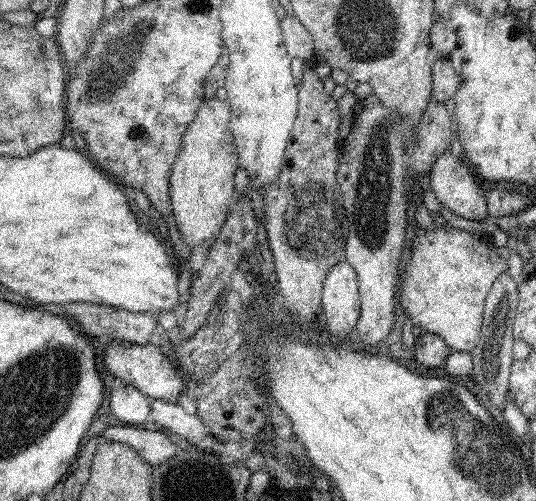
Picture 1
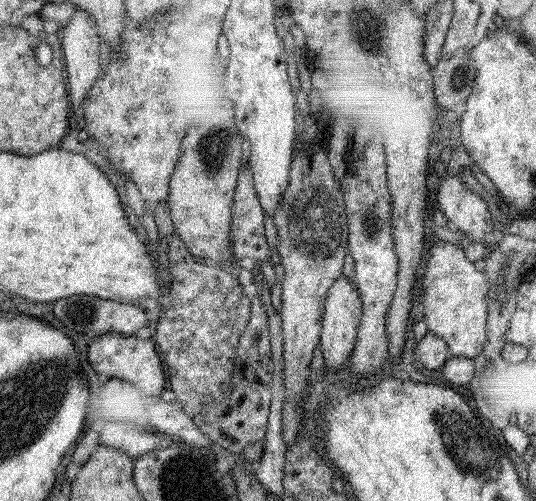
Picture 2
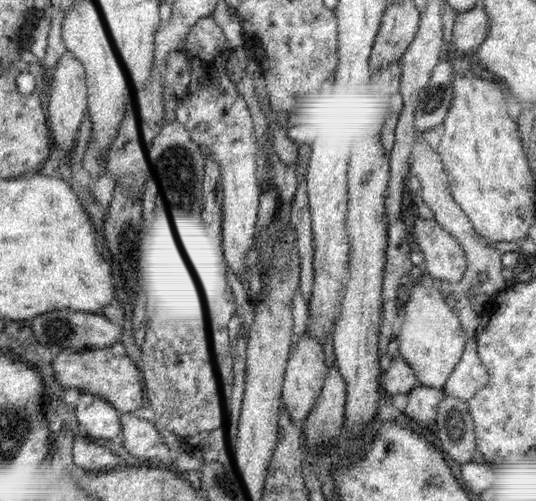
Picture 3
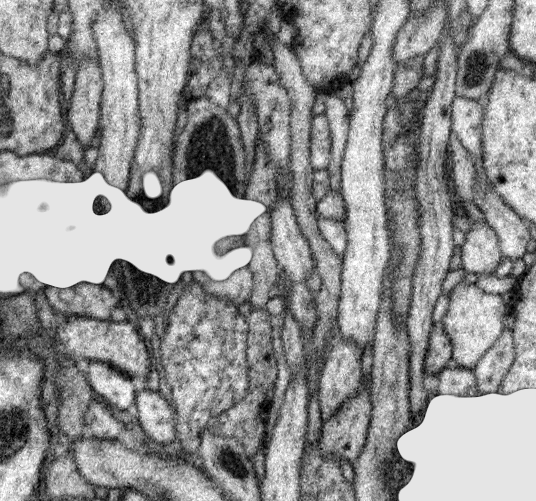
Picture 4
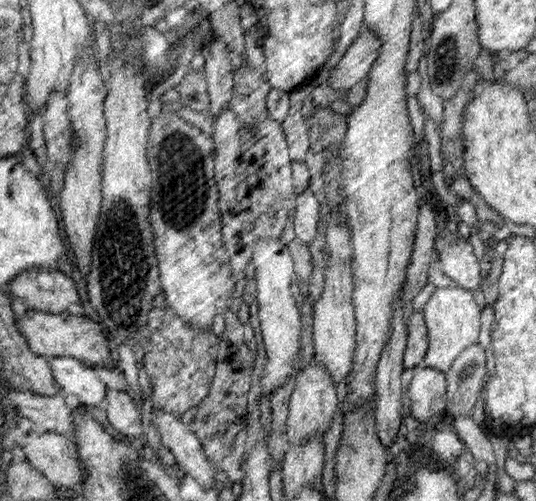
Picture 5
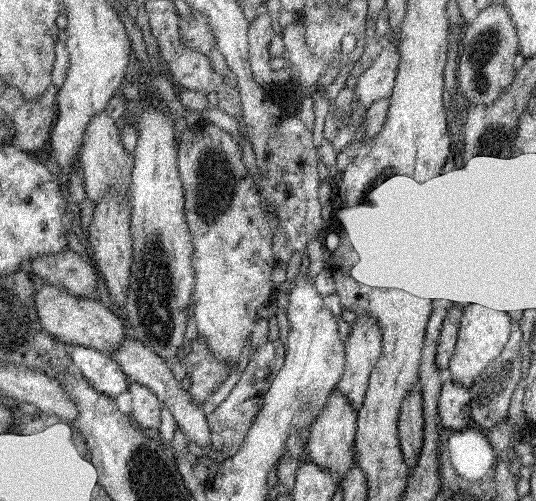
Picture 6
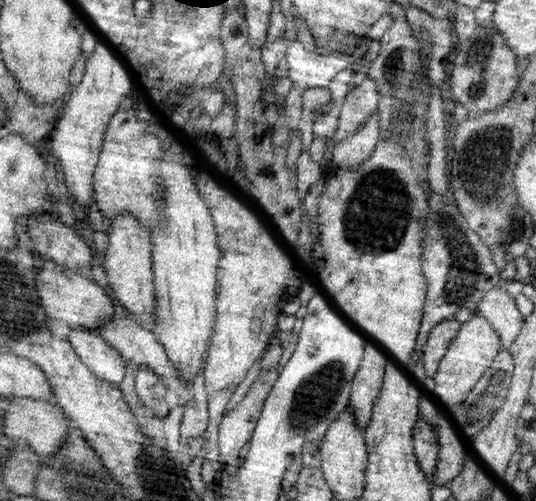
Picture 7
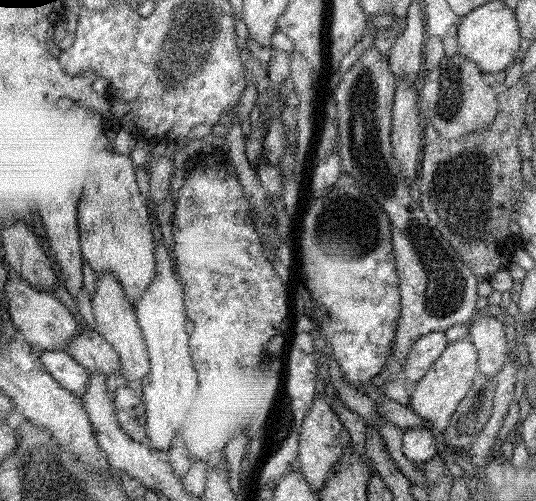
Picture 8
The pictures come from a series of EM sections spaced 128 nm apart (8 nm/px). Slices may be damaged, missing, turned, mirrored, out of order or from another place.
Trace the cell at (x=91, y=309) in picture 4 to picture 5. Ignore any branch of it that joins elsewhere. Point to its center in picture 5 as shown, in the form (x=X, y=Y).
(x=48, y=291)

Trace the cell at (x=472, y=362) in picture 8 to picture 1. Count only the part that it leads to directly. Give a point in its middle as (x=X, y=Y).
(x=445, y=288)

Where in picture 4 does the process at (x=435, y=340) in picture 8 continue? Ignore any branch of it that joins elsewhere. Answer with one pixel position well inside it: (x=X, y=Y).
(x=439, y=355)

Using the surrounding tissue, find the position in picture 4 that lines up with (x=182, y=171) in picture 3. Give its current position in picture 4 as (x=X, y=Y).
(x=219, y=144)

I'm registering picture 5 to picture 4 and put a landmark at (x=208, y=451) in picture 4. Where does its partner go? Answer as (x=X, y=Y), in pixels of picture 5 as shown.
(x=183, y=452)

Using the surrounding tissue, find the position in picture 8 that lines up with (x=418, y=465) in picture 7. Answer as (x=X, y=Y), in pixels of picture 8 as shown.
(x=371, y=496)

